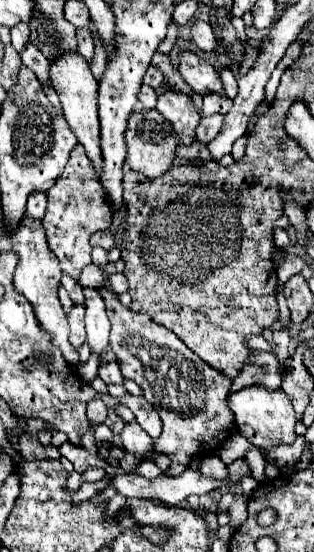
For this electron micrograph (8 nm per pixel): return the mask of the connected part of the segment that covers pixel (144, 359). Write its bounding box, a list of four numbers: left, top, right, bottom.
[97,288,233,476]

